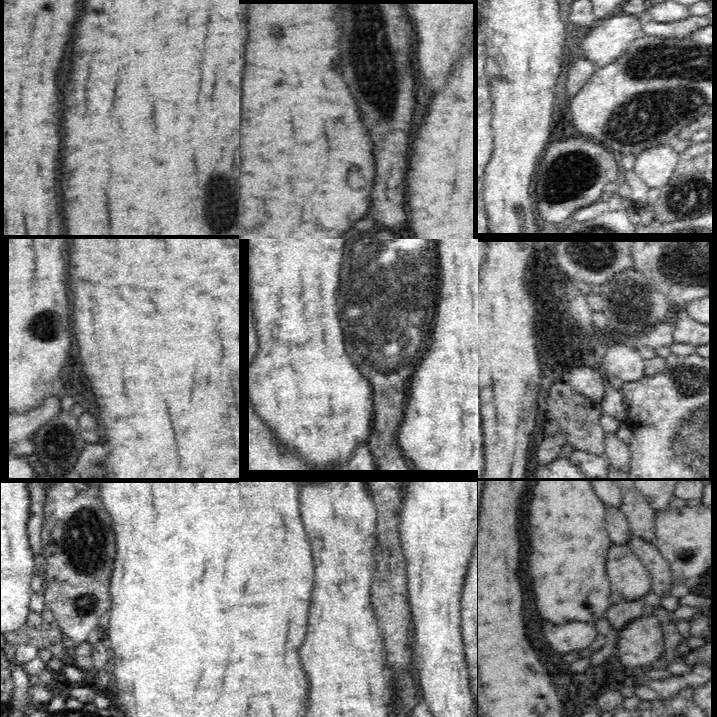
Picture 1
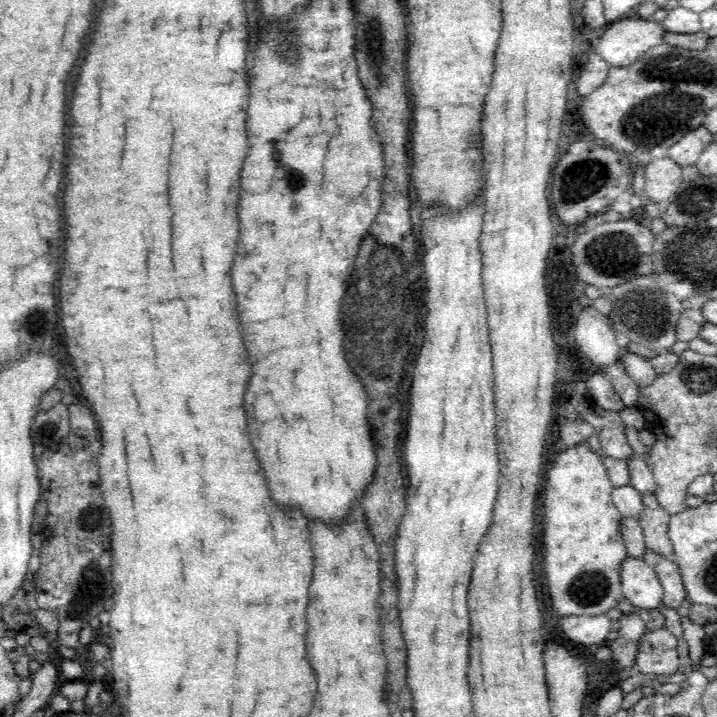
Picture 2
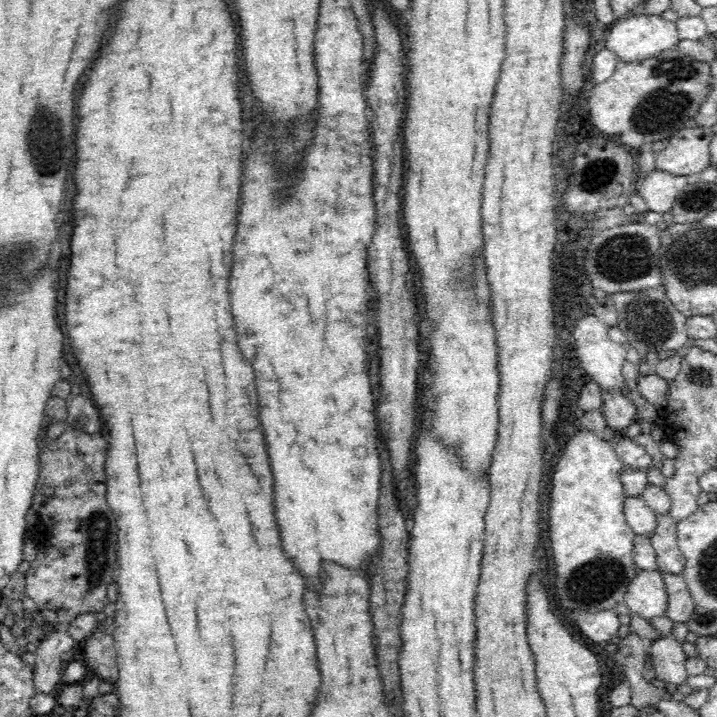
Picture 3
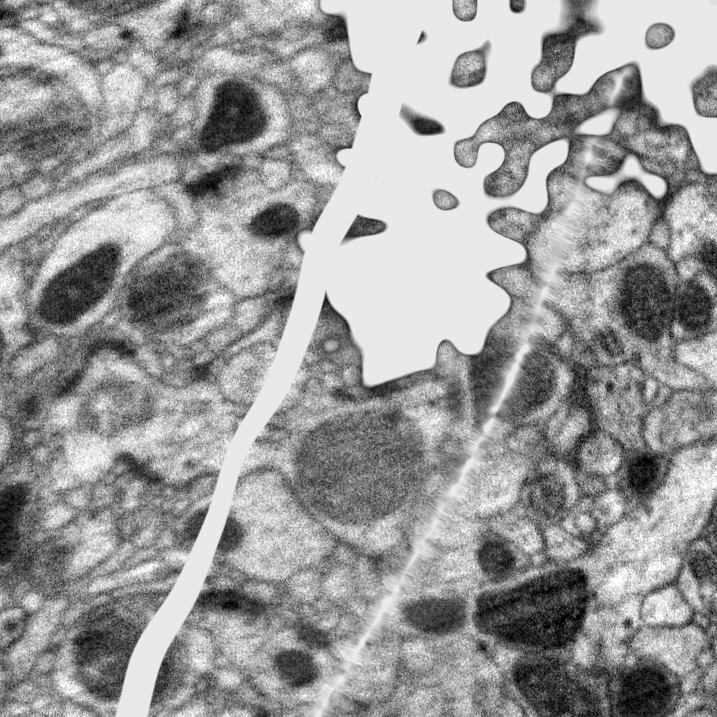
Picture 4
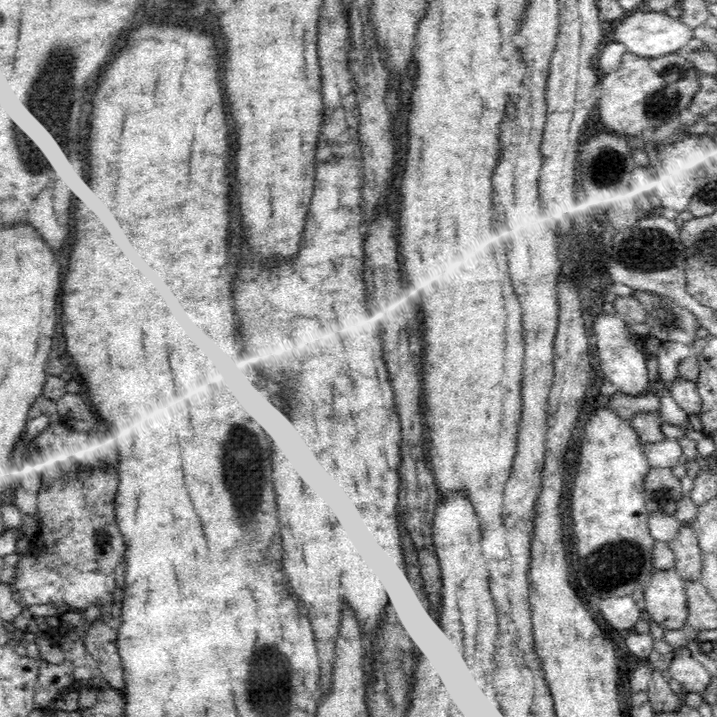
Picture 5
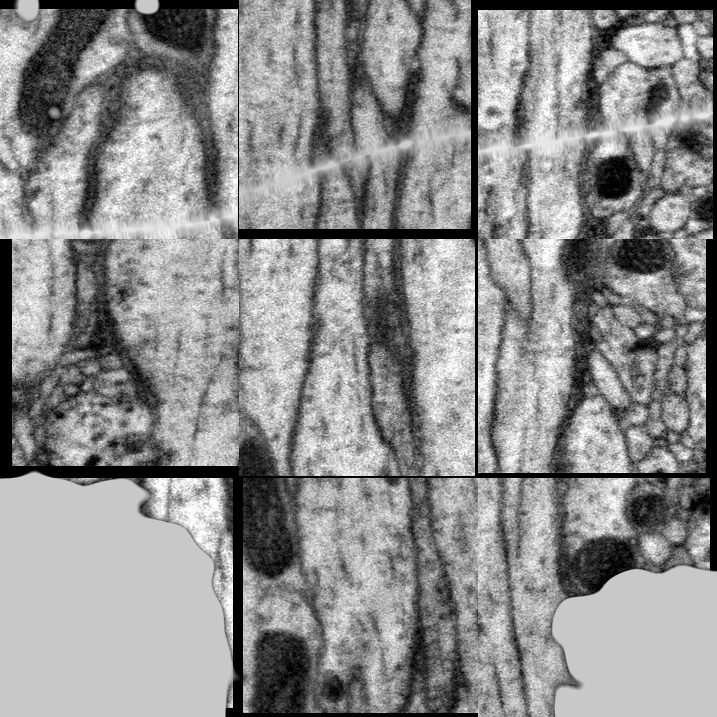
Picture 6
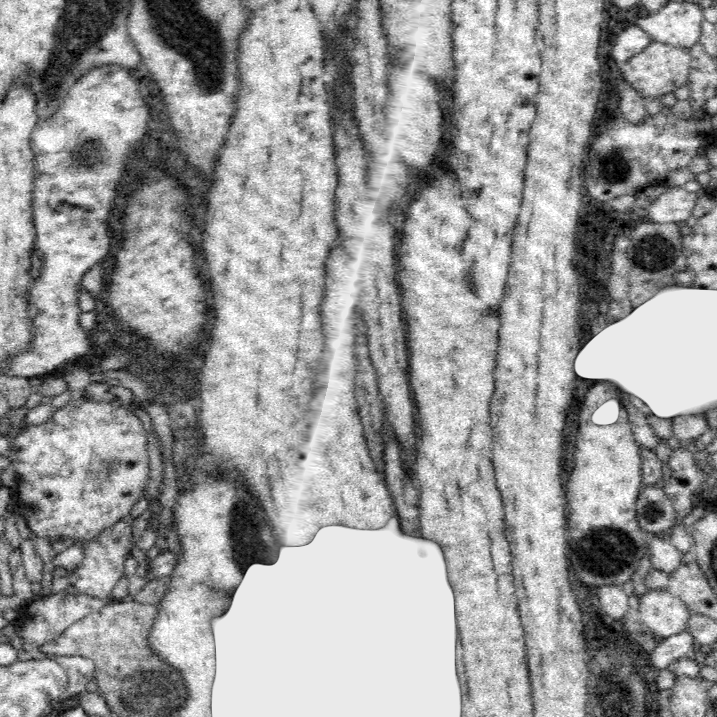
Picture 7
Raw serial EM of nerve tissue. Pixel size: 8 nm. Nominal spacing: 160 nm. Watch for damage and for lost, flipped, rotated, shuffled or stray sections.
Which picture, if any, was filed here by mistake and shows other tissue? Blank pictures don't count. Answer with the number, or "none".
4

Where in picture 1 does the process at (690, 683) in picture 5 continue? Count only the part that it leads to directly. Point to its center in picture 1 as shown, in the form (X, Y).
(639, 645)

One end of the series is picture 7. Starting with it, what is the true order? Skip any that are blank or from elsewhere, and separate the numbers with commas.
7, 6, 5, 3, 2, 1

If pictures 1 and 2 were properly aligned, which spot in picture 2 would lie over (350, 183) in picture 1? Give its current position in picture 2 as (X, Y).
(355, 179)

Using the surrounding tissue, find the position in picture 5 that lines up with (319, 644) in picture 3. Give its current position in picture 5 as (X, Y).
(317, 647)

